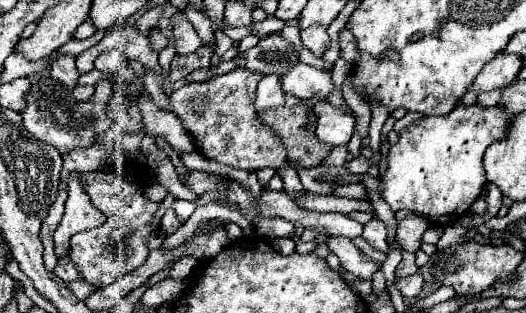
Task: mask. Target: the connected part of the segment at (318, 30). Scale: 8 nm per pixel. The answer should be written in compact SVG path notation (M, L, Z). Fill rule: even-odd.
M313 24L305 30L301 30L301 40L303 40L303 46L309 48L315 56L323 56L329 48L327 28L321 26L321 24Z

